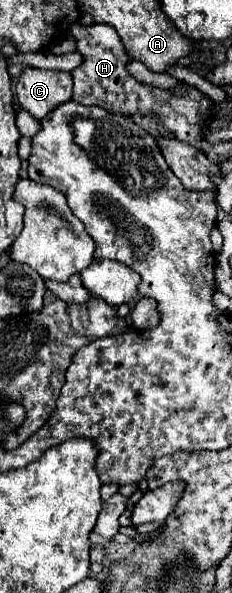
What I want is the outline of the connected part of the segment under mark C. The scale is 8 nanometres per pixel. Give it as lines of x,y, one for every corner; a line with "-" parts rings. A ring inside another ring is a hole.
28,67
18,79
16,97
24,111
42,119
60,103
72,99
72,75
66,71

